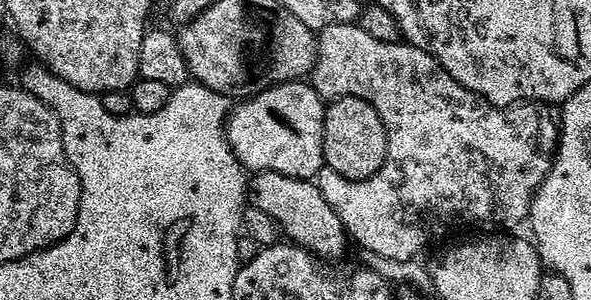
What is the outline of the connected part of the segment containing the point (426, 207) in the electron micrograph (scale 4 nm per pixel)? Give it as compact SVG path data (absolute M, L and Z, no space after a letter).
M342 22L341 24L329 24L324 30L318 31L317 41L315 44L315 67L311 69L309 75L310 85L314 86L315 91L319 93L320 98L324 100L332 100L343 96L355 96L360 97L363 100L367 100L369 104L377 110L378 116L381 118L381 122L384 124L385 132L387 133L387 155L385 156L384 164L382 168L373 176L369 176L368 179L363 180L349 180L344 176L339 175L337 172L324 168L319 171L317 175L317 185L321 196L325 196L325 200L329 200L329 208L333 208L333 212L337 212L337 216L341 216L341 224L347 229L347 237L352 243L355 242L359 246L364 246L371 254L376 254L379 258L388 258L391 262L407 262L414 254L419 254L426 248L427 242L431 242L434 238L443 238L450 230L459 230L462 226L515 226L519 221L526 219L531 212L531 201L535 195L535 190L545 180L549 169L548 159L543 159L543 154L539 151L539 114L534 105L531 104L516 104L508 106L506 108L501 106L494 106L491 102L486 102L484 98L472 92L469 88L465 88L457 80L453 80L453 76L449 76L449 72L445 72L445 68L441 68L441 64L433 56L429 56L429 52L425 52L421 48L416 46L408 46L406 42L400 40L398 42L382 42L377 40L373 36L369 36L369 32L365 32L365 28L361 28L355 22Z

